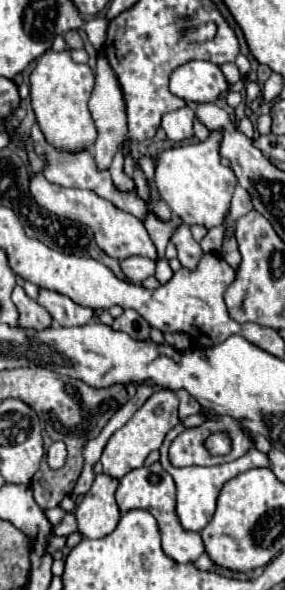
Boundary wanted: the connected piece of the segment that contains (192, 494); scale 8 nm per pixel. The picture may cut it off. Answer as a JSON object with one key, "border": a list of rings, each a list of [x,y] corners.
{"border":[[[177,425],[177,427],[173,427],[173,429],[167,433],[167,437],[165,437],[163,445],[161,445],[161,459],[159,459],[159,461],[161,461],[161,465],[169,471],[169,475],[171,475],[173,481],[175,481],[175,487],[177,487],[177,493],[175,493],[175,495],[177,495],[175,511],[177,511],[177,517],[179,517],[181,527],[183,527],[185,531],[201,531],[201,529],[211,521],[211,517],[213,517],[213,513],[215,513],[217,497],[219,497],[221,487],[223,487],[227,481],[231,481],[233,477],[237,477],[237,473],[243,473],[245,469],[269,467],[269,457],[253,447],[247,455],[239,457],[237,461],[223,463],[223,465],[219,465],[219,467],[181,467],[181,469],[177,469],[177,467],[173,467],[173,465],[169,463],[169,459],[167,459],[167,449],[169,449],[171,441],[177,437],[177,433],[181,433],[183,429],[185,429],[183,425]]]}

